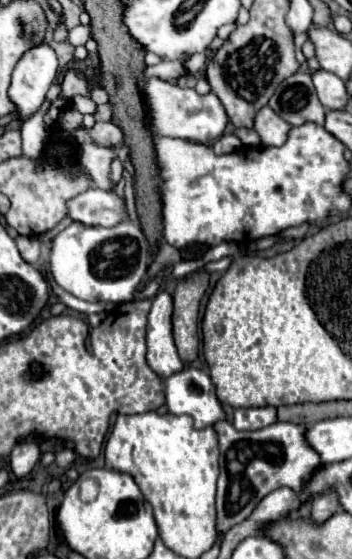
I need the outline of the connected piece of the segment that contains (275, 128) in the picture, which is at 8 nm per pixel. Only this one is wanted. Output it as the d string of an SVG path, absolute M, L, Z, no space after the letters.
M270 106L260 108L254 116L254 130L258 132L264 146L282 146L290 128L292 126L288 122L282 122L282 118L278 118L278 114L270 110Z

